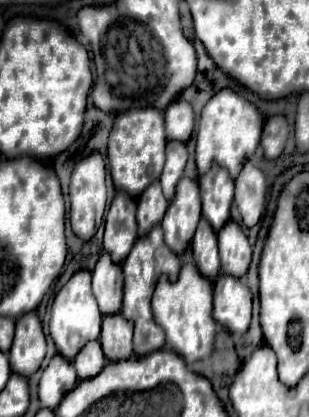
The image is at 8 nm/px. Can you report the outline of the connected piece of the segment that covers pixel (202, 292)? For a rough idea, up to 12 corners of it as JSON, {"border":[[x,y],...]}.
{"border":[[186,252],[176,282],[152,298],[166,348],[208,358],[218,326],[212,284]]}

